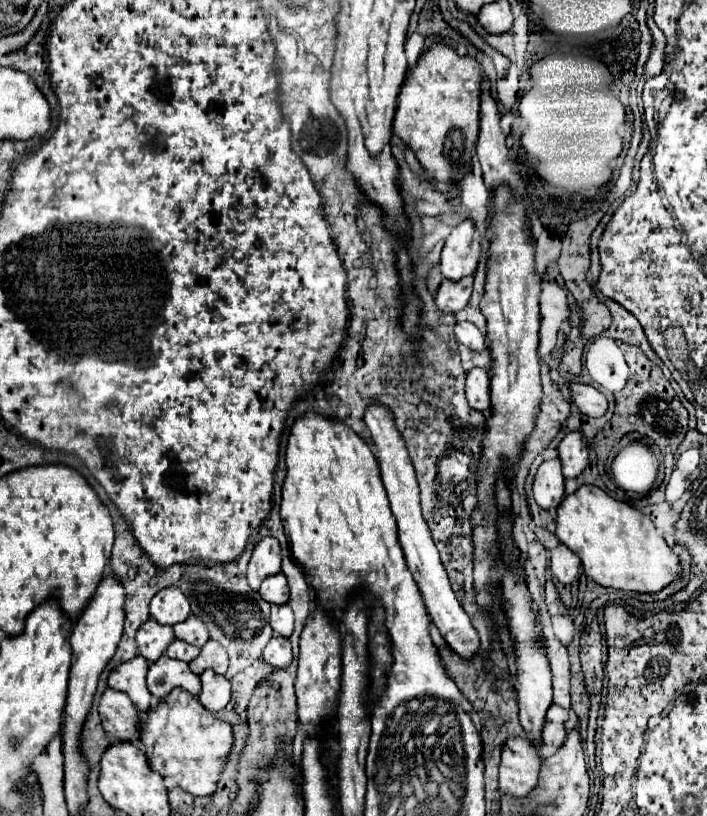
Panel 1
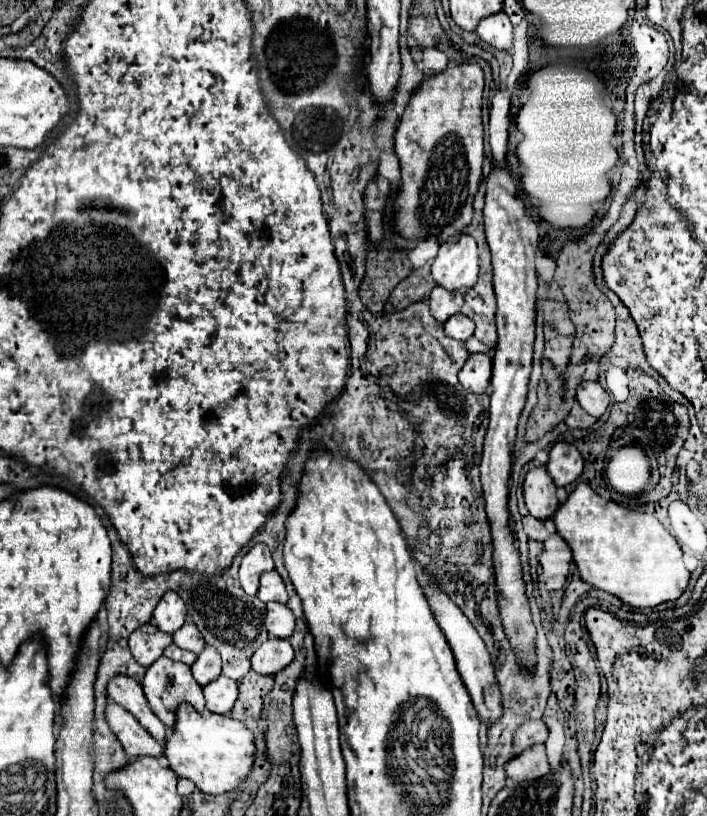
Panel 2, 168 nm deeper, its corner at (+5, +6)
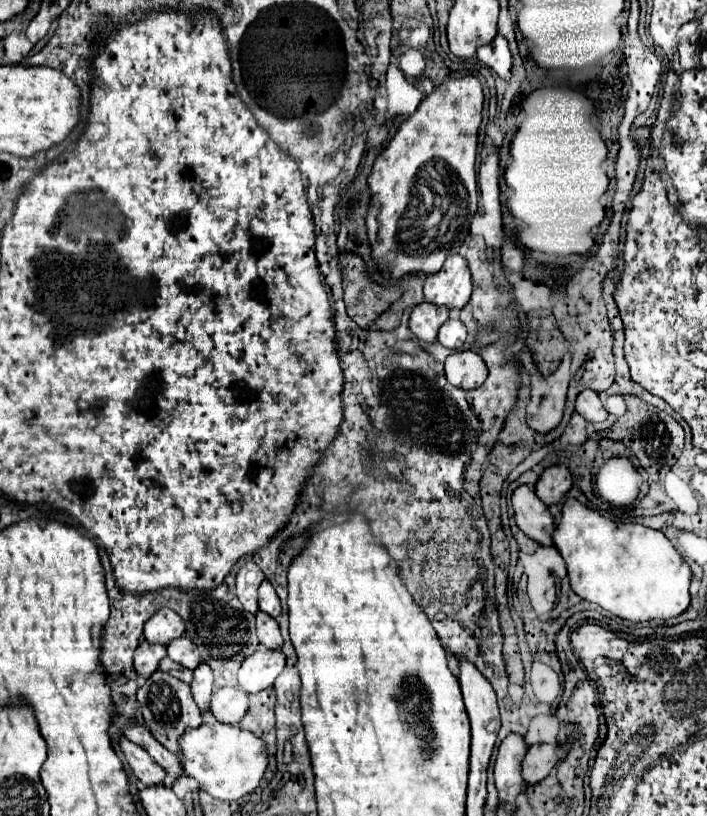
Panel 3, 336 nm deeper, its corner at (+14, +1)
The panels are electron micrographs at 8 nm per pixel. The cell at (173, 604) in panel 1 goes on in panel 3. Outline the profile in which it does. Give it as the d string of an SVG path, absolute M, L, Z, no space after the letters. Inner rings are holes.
M161 608L149 622L145 622L145 638L149 644L167 646L171 640L181 638L185 632L185 622L169 608Z

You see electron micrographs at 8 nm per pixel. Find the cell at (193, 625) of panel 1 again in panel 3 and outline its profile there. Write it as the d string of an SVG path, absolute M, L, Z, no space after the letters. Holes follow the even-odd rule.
M187 636L177 638L177 642L171 642L167 646L167 654L173 662L177 662L177 664L189 668L189 670L195 670L201 664L199 650L197 650L197 646L193 646L193 642Z

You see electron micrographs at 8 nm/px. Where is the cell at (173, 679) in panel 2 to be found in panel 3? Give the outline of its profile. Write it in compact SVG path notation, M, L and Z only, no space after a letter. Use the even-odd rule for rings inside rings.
M157 670L157 672L155 672L151 678L147 678L145 684L139 688L137 700L139 700L141 712L143 712L145 724L147 724L149 732L155 736L155 740L161 742L161 744L163 744L167 750L171 750L173 754L181 756L181 748L179 748L179 742L177 742L179 736L181 736L187 728L197 728L197 726L203 724L201 712L199 712L197 704L195 704L195 700L193 700L191 688L189 688L185 682L181 682L181 680L173 678L173 676L169 676L169 674L165 674L165 672Z

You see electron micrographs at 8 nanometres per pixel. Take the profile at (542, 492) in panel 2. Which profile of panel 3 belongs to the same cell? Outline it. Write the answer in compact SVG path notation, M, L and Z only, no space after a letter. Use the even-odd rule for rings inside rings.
M519 486L515 490L511 502L513 502L517 526L537 544L553 546L555 520L553 520L549 508L545 508L543 502L537 498L535 490L529 486Z

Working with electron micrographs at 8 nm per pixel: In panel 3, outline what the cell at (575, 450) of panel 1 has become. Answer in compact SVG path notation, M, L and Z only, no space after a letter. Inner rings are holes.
M551 466L541 474L539 482L535 484L535 494L545 506L551 506L557 504L571 490L571 486L573 482L567 466Z

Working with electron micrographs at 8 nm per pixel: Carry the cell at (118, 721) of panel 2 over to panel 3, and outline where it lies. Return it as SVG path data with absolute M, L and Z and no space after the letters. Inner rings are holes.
M121 738L121 748L125 752L125 758L133 770L133 774L147 786L163 786L165 784L165 770L139 746L133 746L127 738Z

